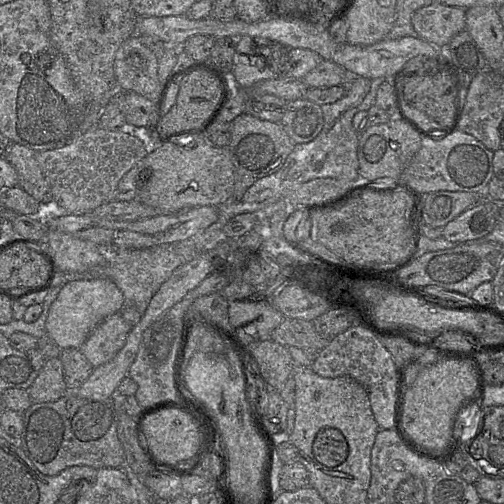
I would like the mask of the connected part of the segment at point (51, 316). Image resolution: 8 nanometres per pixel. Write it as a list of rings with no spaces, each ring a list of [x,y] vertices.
[[[108,278],[70,281],[61,287],[56,300],[50,306],[46,320],[46,335],[62,350],[80,348],[99,323],[122,310],[124,301],[122,291]]]

